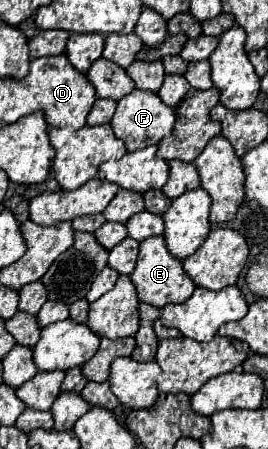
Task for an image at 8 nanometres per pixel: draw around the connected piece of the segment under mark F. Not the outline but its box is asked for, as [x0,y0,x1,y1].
[111,90,175,152]

